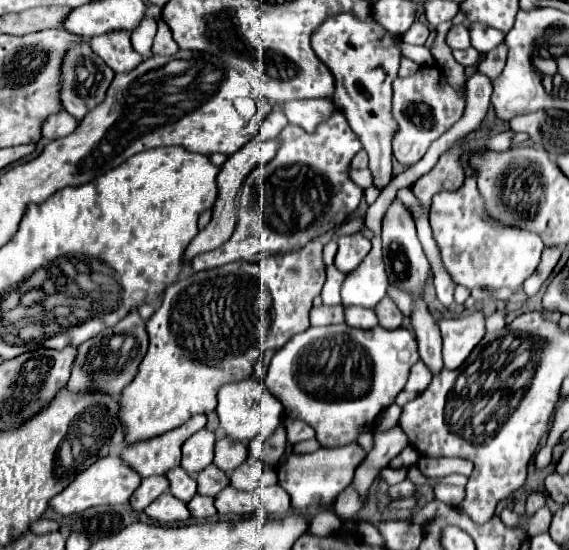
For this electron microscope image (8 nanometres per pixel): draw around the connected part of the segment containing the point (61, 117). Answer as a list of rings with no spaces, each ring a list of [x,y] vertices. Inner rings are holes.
[[[66,111],[54,113],[42,123],[42,137],[50,139],[50,141],[66,137],[66,135],[70,135],[74,131],[76,125],[78,125],[78,121],[72,119],[72,115],[68,115]]]

